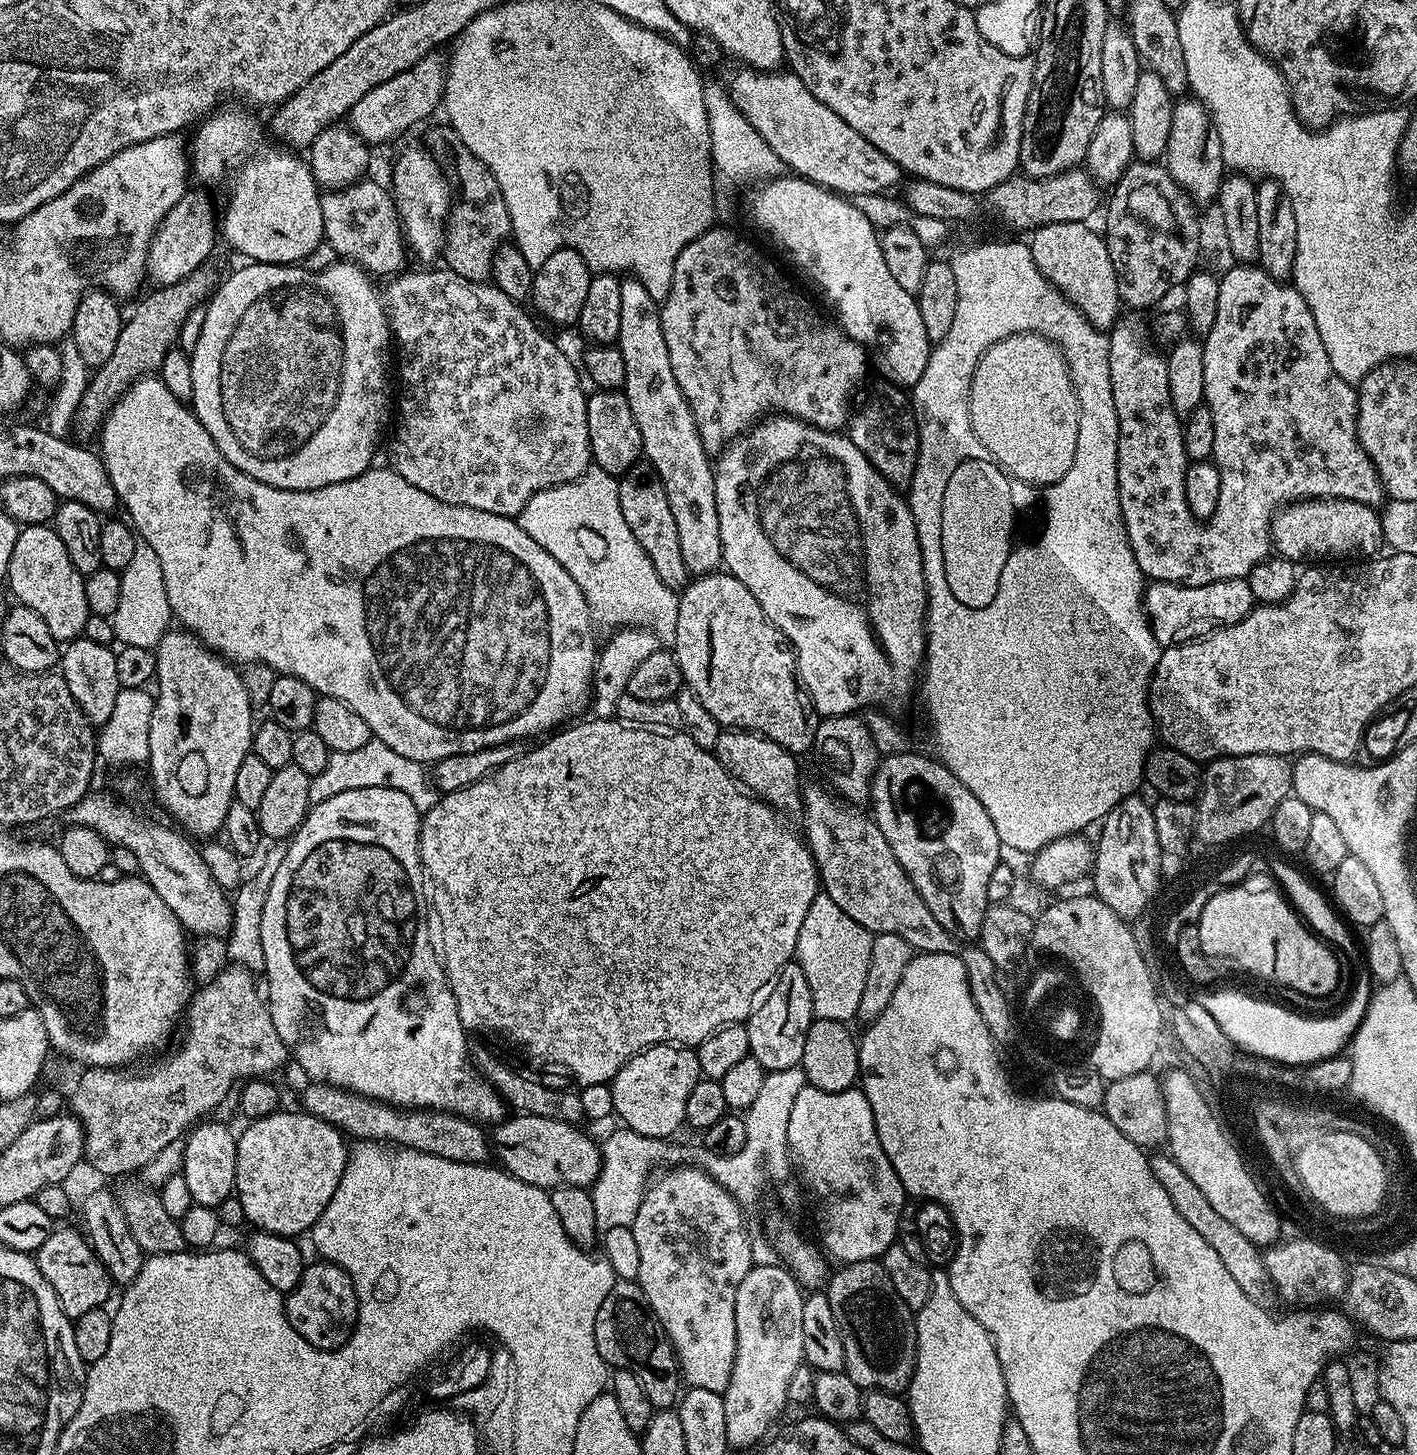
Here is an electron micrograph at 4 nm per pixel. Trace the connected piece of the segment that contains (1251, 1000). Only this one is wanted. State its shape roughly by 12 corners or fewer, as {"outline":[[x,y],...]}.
{"outline":[[1232,988],[1198,1001],[1237,1049],[1281,1065],[1339,1056],[1374,991],[1356,989],[1330,1016],[1300,1016]]}

